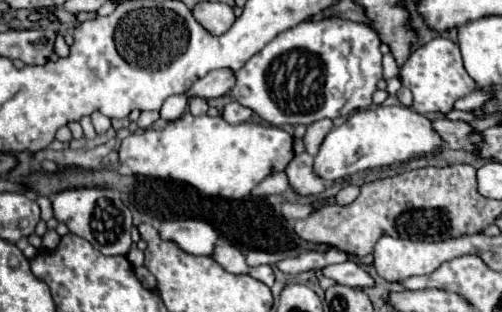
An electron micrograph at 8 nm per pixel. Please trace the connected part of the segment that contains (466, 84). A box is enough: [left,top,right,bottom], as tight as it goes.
[401,37,477,113]

